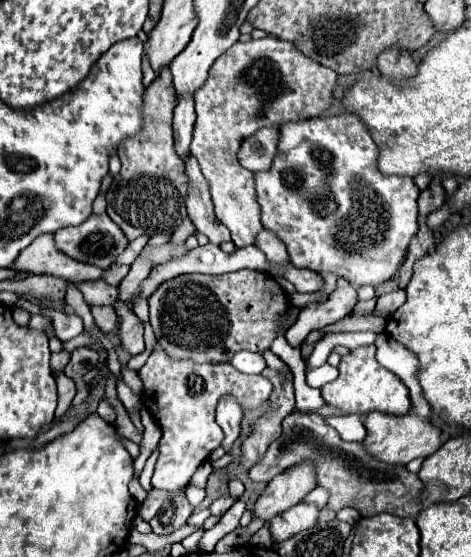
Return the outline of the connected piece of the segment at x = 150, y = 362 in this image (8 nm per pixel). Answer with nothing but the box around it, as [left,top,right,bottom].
[138,348,273,491]

